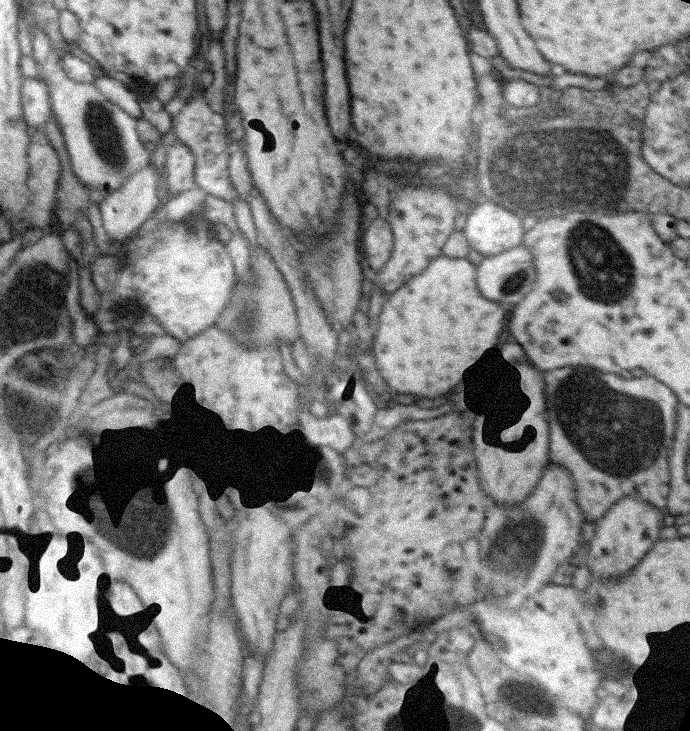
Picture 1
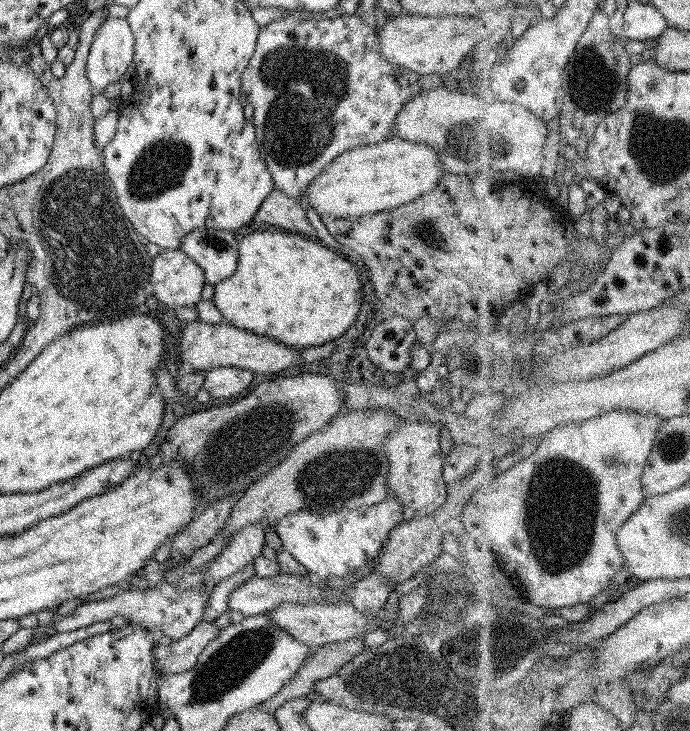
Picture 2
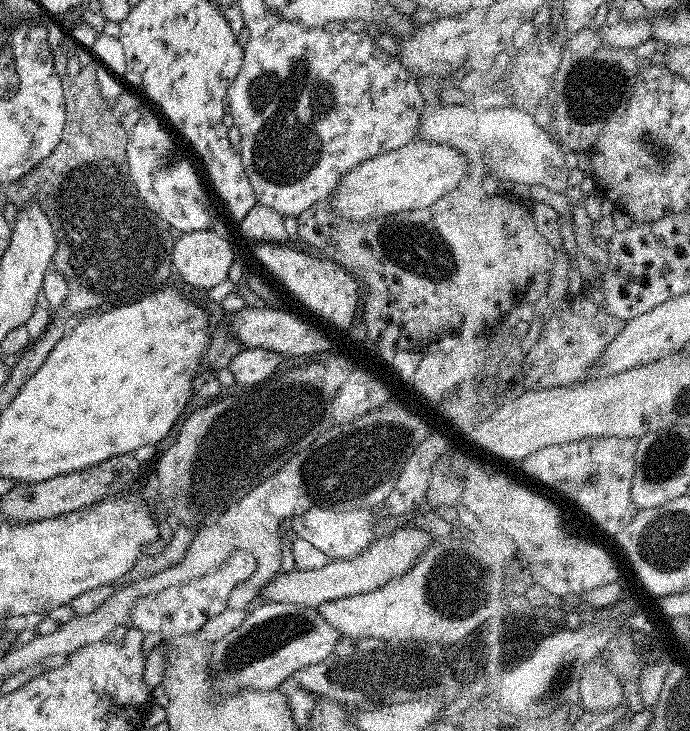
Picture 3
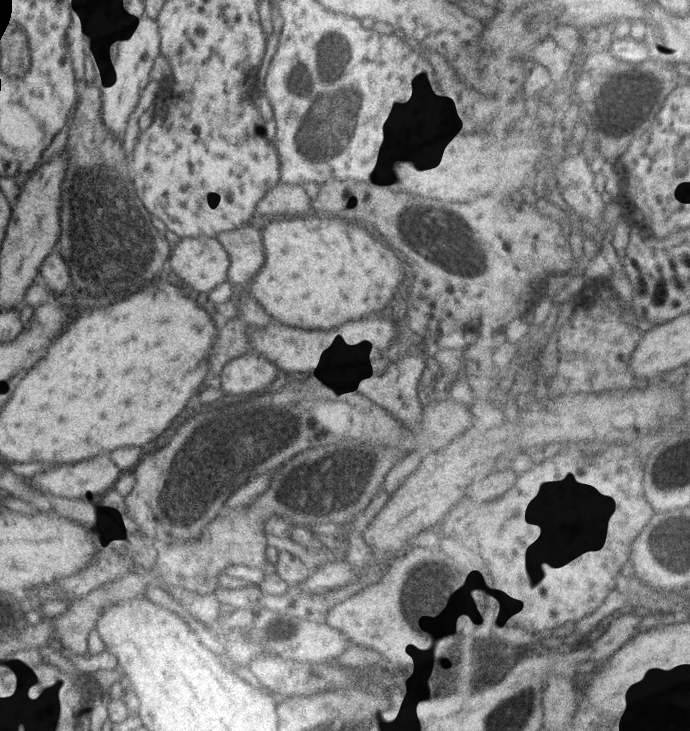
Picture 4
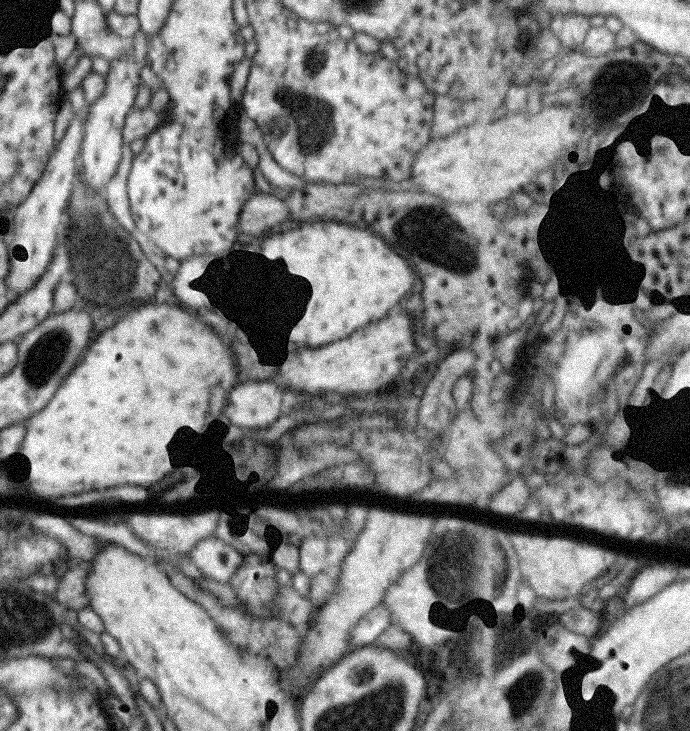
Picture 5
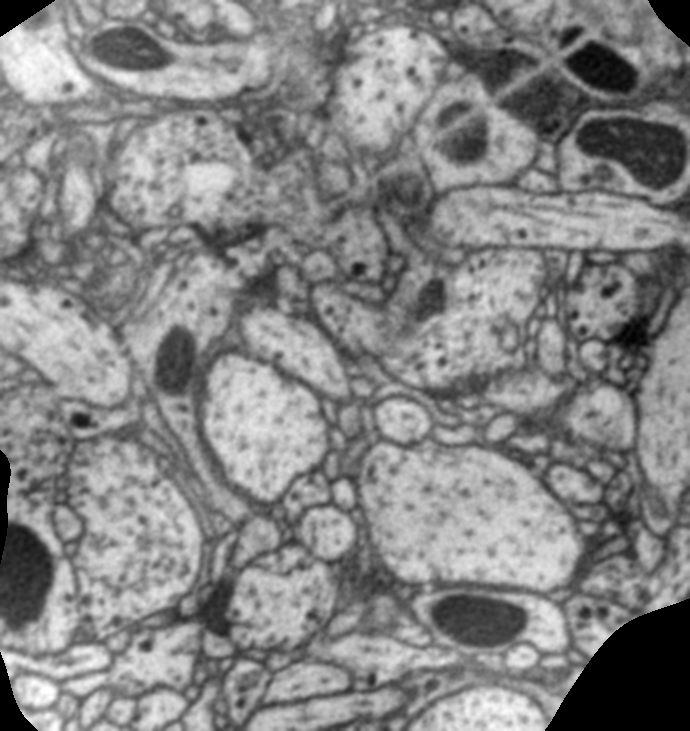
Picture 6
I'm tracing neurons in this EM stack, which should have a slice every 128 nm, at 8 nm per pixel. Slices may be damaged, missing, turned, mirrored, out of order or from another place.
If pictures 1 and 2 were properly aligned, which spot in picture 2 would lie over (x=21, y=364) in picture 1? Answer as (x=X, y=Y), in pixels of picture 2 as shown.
(x=465, y=666)

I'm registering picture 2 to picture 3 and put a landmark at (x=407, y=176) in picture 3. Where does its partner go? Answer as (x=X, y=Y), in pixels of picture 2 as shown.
(x=418, y=165)

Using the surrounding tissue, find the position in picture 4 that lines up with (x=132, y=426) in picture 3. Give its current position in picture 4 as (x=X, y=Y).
(x=116, y=423)

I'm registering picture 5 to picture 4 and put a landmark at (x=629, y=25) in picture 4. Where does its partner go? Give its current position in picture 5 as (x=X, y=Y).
(x=606, y=12)

